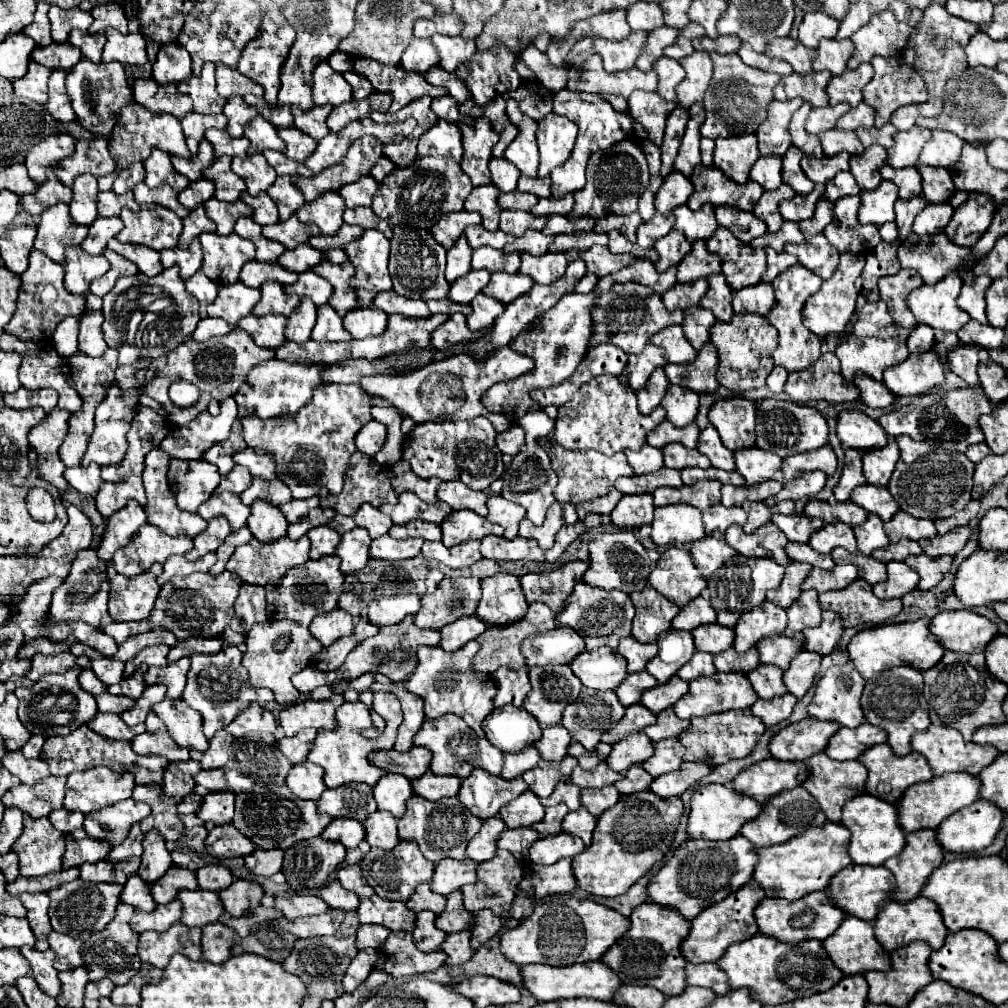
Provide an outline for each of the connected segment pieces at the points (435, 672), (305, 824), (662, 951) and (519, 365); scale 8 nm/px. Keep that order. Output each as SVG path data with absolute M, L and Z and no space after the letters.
M468 642L460 650L446 652L440 646L430 648L422 646L418 648L418 696L424 700L424 714L428 720L442 718L444 714L456 714L462 718L478 736L484 736L482 732L482 720L494 710L494 680L490 676L482 676L480 672L472 672L470 660L478 652L476 642Z
M256 786L254 790L236 796L236 816L232 824L262 850L286 850L298 840L320 836L330 820L330 816L316 812L314 800L302 800L286 786Z
M646 902L634 908L630 922L630 930L602 956L602 960L618 972L622 984L646 984L658 988L666 996L678 996L686 988L686 958L682 956L680 944L690 932L690 920L680 916L676 908Z
M500 348L498 352L492 352L484 360L470 358L466 354L452 356L450 360L442 360L438 364L422 366L420 370L410 370L406 374L396 376L368 376L362 380L362 388L368 394L382 396L392 402L402 414L410 416L416 424L422 422L442 422L442 420L472 420L476 416L484 416L494 424L496 432L504 432L510 424L502 420L502 416L494 416L492 412L486 412L482 408L482 392L490 388L490 384L496 384L498 380L514 380L514 376L522 376L534 368L526 356L518 356L514 350Z

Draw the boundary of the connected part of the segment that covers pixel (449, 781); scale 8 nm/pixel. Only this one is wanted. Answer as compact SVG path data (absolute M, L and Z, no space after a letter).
M428 772L426 776L420 776L412 782L414 794L428 798L428 800L442 800L446 796L458 796L458 788L460 788L460 780L454 776L434 776L432 772Z

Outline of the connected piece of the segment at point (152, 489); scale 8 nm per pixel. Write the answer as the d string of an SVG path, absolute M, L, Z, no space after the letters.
M154 448L146 454L146 468L144 468L144 474L142 474L142 482L144 482L144 488L146 488L146 496L148 496L148 504L146 504L146 516L148 516L148 522L158 526L164 534L168 536L178 536L178 534L186 534L190 538L196 538L200 532L206 530L206 520L202 520L198 514L190 514L190 512L182 512L174 500L174 494L168 486L168 478L166 478L166 472L168 472L168 462L170 462L170 456L162 450L162 448Z

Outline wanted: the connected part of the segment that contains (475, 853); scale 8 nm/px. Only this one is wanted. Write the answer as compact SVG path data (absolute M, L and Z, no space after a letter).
M500 816L484 820L480 832L470 840L470 844L466 848L466 856L474 862L484 862L484 860L494 858L500 832L504 832L504 830L506 830L506 824Z

